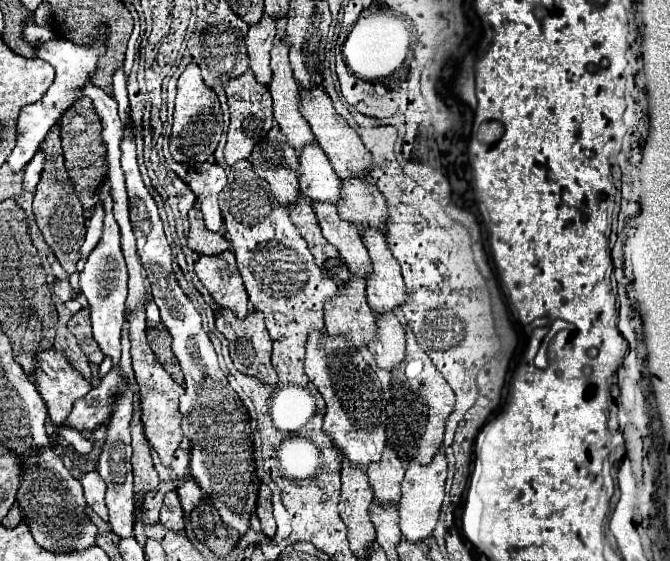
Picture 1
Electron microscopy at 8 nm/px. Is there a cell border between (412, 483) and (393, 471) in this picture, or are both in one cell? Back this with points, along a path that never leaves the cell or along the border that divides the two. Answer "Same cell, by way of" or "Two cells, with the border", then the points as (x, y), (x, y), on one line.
Two cells, with the border (397, 504), (399, 503), (399, 500), (402, 496), (401, 486), (406, 472), (405, 464)

